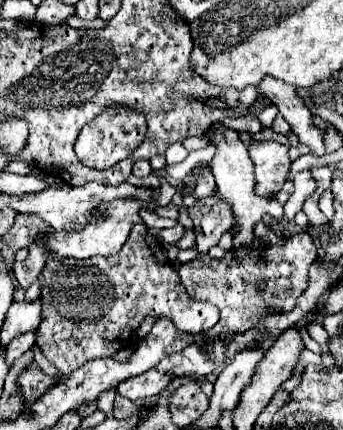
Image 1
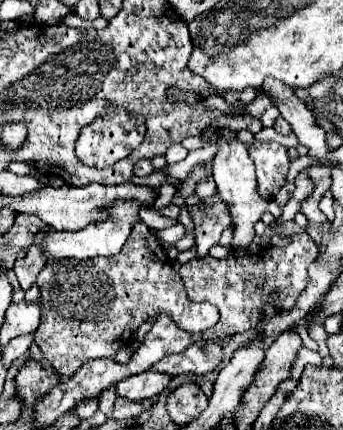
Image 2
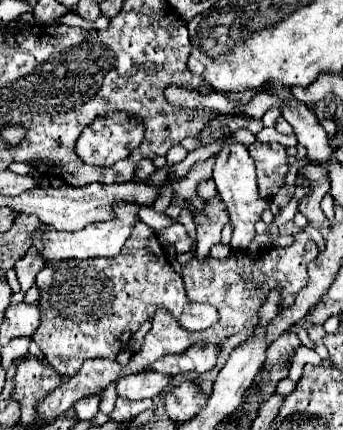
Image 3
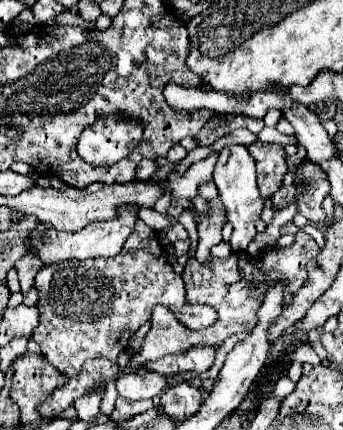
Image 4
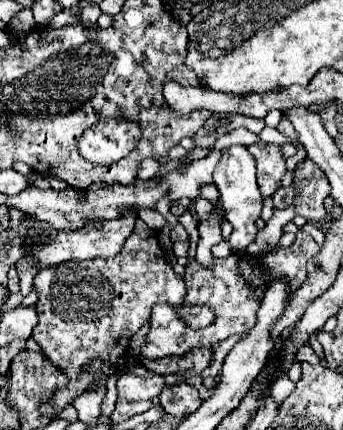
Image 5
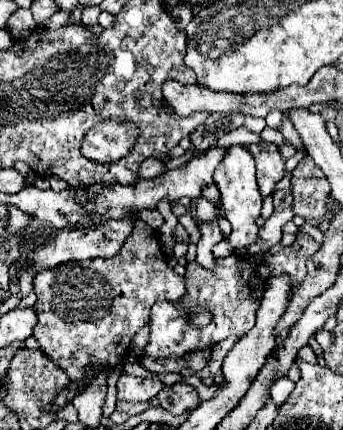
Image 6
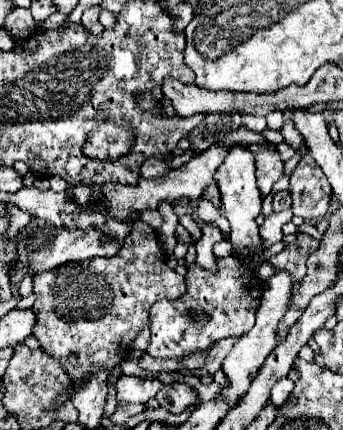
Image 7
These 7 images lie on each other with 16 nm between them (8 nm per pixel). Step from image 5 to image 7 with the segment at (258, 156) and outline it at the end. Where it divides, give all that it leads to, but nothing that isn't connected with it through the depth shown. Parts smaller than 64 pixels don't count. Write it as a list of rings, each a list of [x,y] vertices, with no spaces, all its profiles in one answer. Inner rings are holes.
[[[250,144],[248,150],[256,158],[257,185],[261,196],[265,198],[272,192],[276,180],[284,176],[284,162],[274,144]]]

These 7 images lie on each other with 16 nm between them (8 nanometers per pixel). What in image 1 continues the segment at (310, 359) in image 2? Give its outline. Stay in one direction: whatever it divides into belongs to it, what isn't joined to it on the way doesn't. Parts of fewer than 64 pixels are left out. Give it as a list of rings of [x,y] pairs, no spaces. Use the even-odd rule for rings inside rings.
[[[304,348],[302,352],[300,352],[298,364],[296,365],[296,368],[294,370],[293,377],[298,377],[301,370],[309,363],[314,363],[314,364],[321,364],[322,358],[320,354],[316,354],[307,348]]]

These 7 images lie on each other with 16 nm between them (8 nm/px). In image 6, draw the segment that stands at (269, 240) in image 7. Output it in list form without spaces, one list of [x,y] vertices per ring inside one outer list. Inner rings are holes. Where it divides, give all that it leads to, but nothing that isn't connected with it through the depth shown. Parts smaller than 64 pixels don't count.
[[[292,208],[272,214],[272,216],[264,222],[264,226],[260,228],[260,232],[258,232],[258,244],[252,244],[252,246],[248,248],[248,254],[252,254],[252,256],[264,254],[264,252],[268,252],[274,244],[278,244],[280,238],[282,238],[282,226],[284,226],[286,222],[290,222],[292,218],[294,218],[294,210],[292,210]]]

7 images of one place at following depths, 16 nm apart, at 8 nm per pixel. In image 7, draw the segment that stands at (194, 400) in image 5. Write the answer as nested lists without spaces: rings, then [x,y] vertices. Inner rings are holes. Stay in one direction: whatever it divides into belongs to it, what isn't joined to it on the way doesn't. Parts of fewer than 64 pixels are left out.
[[[174,382],[170,386],[164,386],[158,394],[156,394],[158,404],[172,412],[172,414],[182,414],[184,410],[192,408],[198,402],[198,394],[194,388],[190,388],[184,382]]]

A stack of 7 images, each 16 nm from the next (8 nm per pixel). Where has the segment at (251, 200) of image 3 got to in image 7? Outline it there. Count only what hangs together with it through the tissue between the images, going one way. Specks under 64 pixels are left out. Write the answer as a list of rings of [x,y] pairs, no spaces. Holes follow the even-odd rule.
[[[232,146],[228,150],[228,156],[220,164],[220,168],[216,170],[216,182],[218,182],[218,190],[220,190],[220,200],[222,200],[222,206],[224,206],[224,214],[226,214],[228,222],[230,222],[230,226],[232,226],[230,244],[232,244],[233,248],[250,248],[250,246],[260,244],[256,218],[260,214],[263,197],[260,196],[260,190],[256,186],[254,172],[256,172],[256,168],[254,168],[252,152],[248,148],[244,148],[244,146]]]

